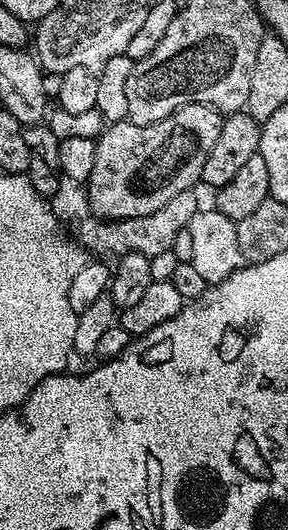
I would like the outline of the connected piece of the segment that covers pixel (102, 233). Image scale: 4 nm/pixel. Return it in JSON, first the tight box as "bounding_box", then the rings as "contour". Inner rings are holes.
{"bounding_box":[77,190,201,257],"contour":[[[194,190],[177,193],[173,197],[169,197],[169,201],[165,201],[165,205],[161,205],[161,209],[153,209],[153,213],[149,213],[145,217],[113,219],[110,222],[98,217],[84,218],[78,224],[80,225],[79,235],[77,234],[78,242],[91,253],[112,247],[117,253],[116,256],[119,257],[123,257],[127,252],[153,256],[170,251],[177,241],[177,233],[188,230],[190,219],[201,209],[201,203],[195,194]]]}

